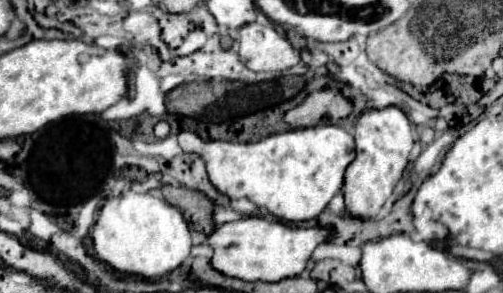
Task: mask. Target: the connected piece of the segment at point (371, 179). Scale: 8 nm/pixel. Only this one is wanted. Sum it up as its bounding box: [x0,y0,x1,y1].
[344,106,414,218]

